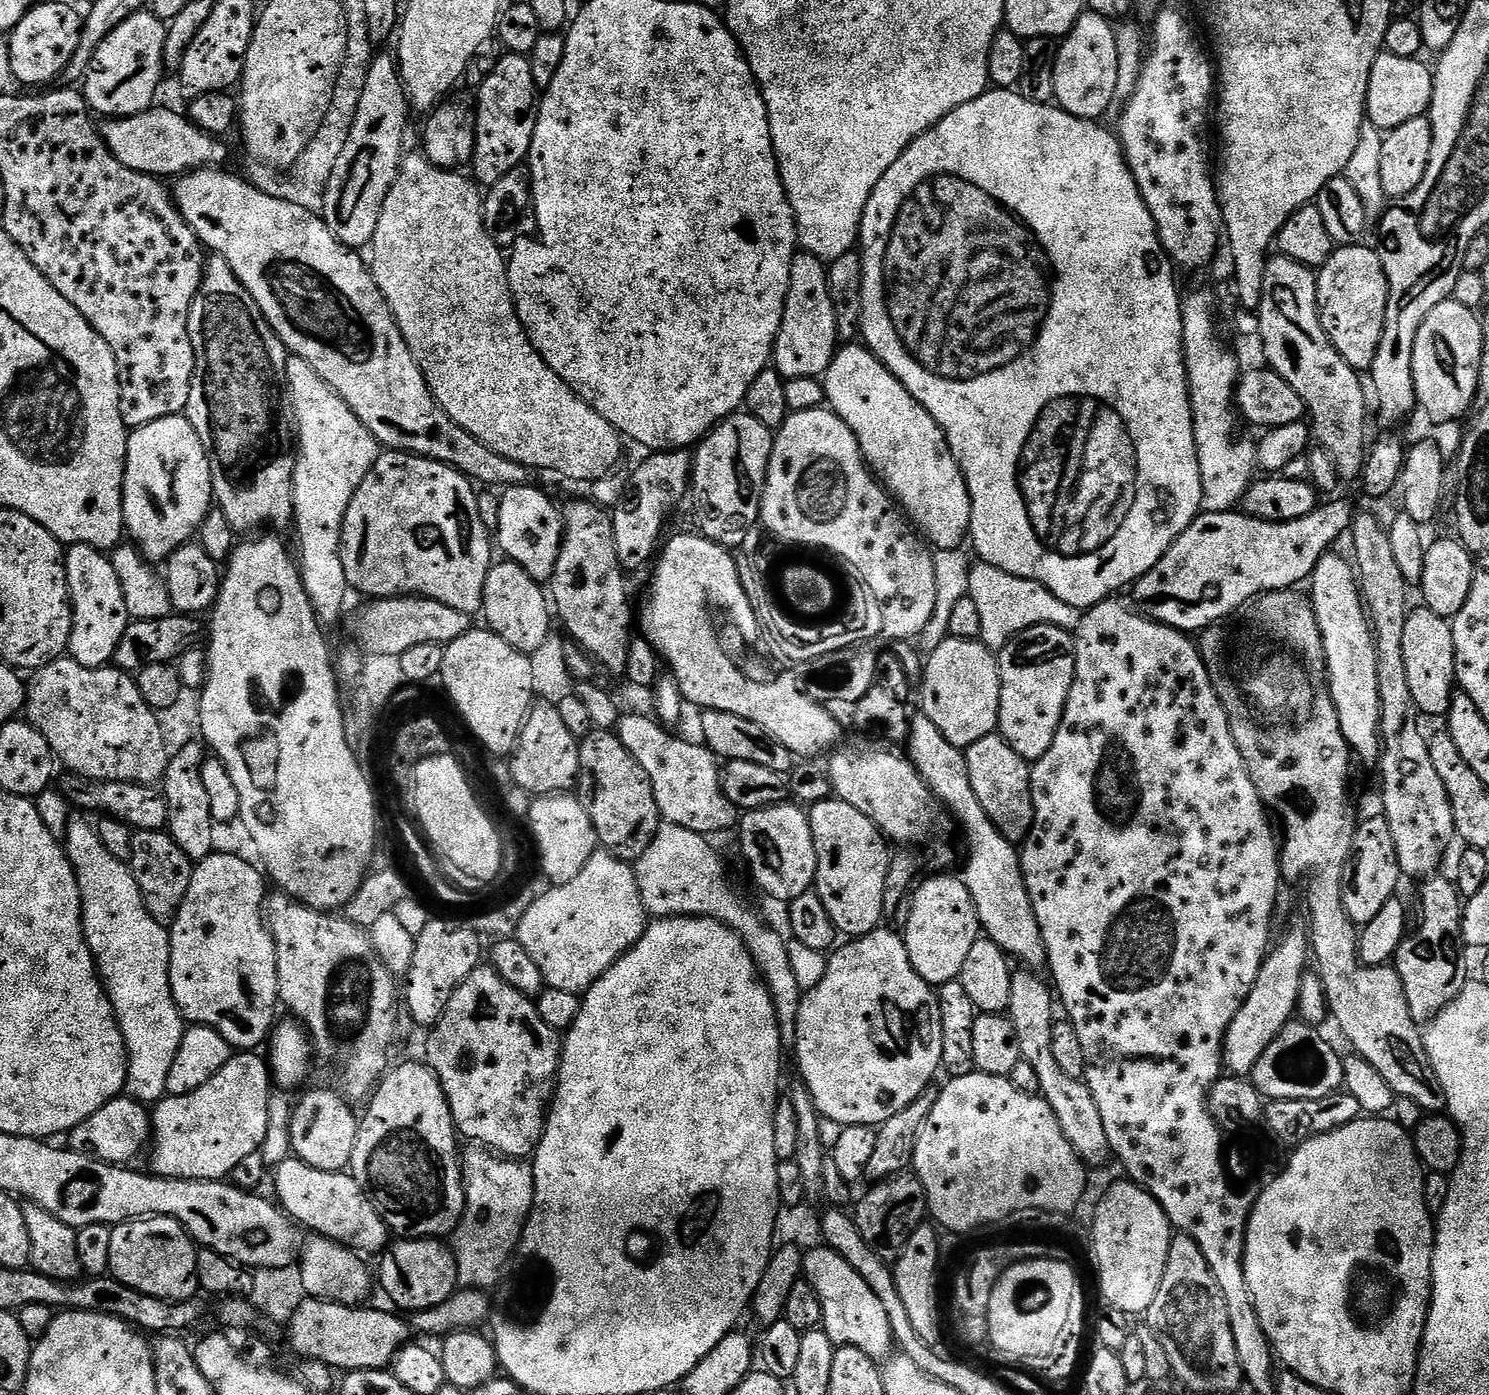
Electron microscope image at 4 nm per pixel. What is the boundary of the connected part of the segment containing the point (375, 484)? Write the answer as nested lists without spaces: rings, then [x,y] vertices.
[[[385,451],[374,462],[374,466],[366,474],[366,478],[357,487],[349,509],[346,510],[345,522],[342,526],[342,564],[345,567],[349,589],[365,592],[368,598],[387,598],[390,596],[425,596],[431,600],[442,602],[454,610],[479,613],[484,606],[484,587],[486,574],[492,569],[494,557],[494,540],[490,530],[482,522],[482,514],[478,514],[478,492],[473,481],[463,472],[453,468],[450,464],[440,464],[437,460],[430,460],[426,456],[413,456],[410,452]]]

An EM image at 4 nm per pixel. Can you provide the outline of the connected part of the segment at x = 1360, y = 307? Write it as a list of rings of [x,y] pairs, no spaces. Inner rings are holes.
[[[1364,244],[1337,247],[1316,278],[1316,305],[1320,308],[1322,326],[1338,354],[1361,374],[1371,369],[1374,354],[1378,354],[1388,305],[1388,279],[1379,251],[1368,247]]]

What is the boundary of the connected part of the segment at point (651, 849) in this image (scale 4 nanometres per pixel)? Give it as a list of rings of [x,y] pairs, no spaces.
[[[663,821],[654,842],[634,862],[635,882],[642,896],[643,906],[649,915],[664,919],[667,916],[704,916],[718,920],[736,930],[757,971],[771,994],[780,1024],[780,1038],[785,1049],[795,1049],[797,1040],[798,1010],[801,1009],[803,990],[798,986],[788,945],[772,927],[768,926],[751,906],[734,890],[726,878],[726,870],[717,850],[703,833],[687,830]]]

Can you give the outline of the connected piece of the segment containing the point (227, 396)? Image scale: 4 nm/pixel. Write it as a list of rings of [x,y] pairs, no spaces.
[[[215,254],[207,257],[204,281],[192,303],[188,329],[196,355],[196,369],[186,415],[208,450],[215,507],[226,514],[226,522],[230,522],[237,534],[280,530],[276,528],[284,528],[287,524],[289,527],[296,515],[292,491],[298,459],[298,432],[294,427],[292,396],[288,392],[286,374],[290,353],[266,322],[258,302],[254,302],[246,286],[238,282],[226,258]]]

